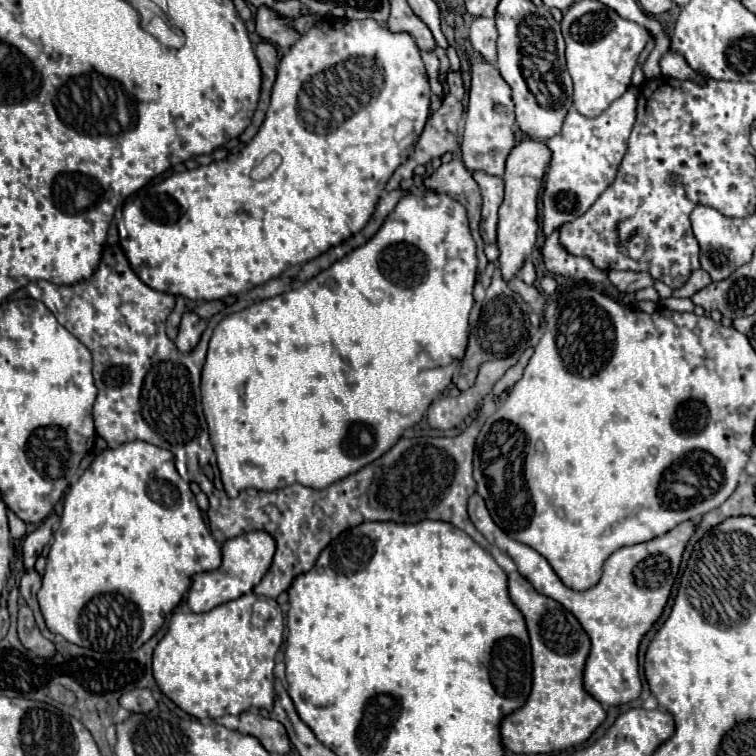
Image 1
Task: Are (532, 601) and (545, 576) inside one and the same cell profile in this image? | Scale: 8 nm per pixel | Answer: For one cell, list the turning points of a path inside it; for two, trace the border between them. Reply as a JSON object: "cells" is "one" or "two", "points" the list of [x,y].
{"cells":"two","points":[[514,568],[517,568],[518,572],[540,594],[545,594],[557,600],[580,621],[582,628],[588,633],[591,640],[590,655],[586,660]]}

